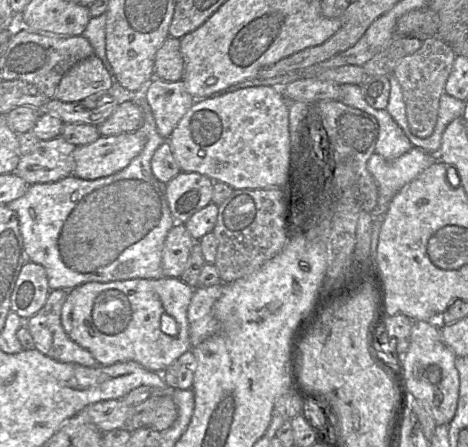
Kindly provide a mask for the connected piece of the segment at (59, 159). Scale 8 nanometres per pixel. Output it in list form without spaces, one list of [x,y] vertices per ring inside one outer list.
[[[61,136],[40,140],[32,152],[21,155],[13,173],[29,185],[52,183],[66,178],[74,172],[75,148]]]

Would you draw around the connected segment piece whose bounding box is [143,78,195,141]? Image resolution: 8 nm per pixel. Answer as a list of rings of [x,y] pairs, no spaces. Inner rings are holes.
[[[153,78],[143,89],[143,97],[152,109],[158,133],[167,141],[195,102],[182,80],[169,82]]]

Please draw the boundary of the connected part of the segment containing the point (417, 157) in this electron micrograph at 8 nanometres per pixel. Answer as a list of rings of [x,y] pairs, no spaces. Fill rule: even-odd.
[[[415,147],[401,157],[390,161],[373,153],[367,162],[367,168],[378,190],[378,204],[374,215],[384,218],[393,197],[436,160],[438,160],[437,155],[428,154]]]

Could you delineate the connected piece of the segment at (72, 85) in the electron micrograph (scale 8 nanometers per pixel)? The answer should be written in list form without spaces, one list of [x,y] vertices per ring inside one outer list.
[[[91,55],[72,66],[62,77],[55,97],[63,102],[97,100],[106,95],[93,96],[107,92],[113,86],[113,76],[96,55]]]

